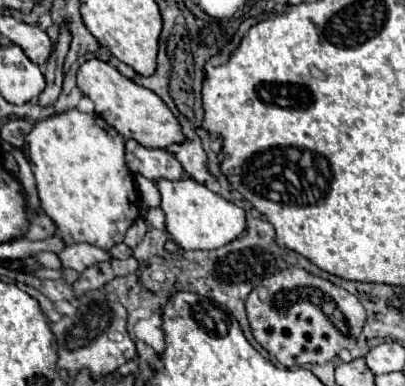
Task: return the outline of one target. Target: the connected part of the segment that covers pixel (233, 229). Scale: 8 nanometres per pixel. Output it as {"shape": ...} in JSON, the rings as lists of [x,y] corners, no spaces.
{"shape":[[[185,176],[175,182],[159,178],[155,184],[161,194],[165,230],[169,234],[169,238],[183,250],[221,248],[223,244],[229,244],[245,230],[245,212],[239,206],[235,206],[233,202],[227,202],[219,194],[207,190],[203,184],[195,182],[193,178]]]}

